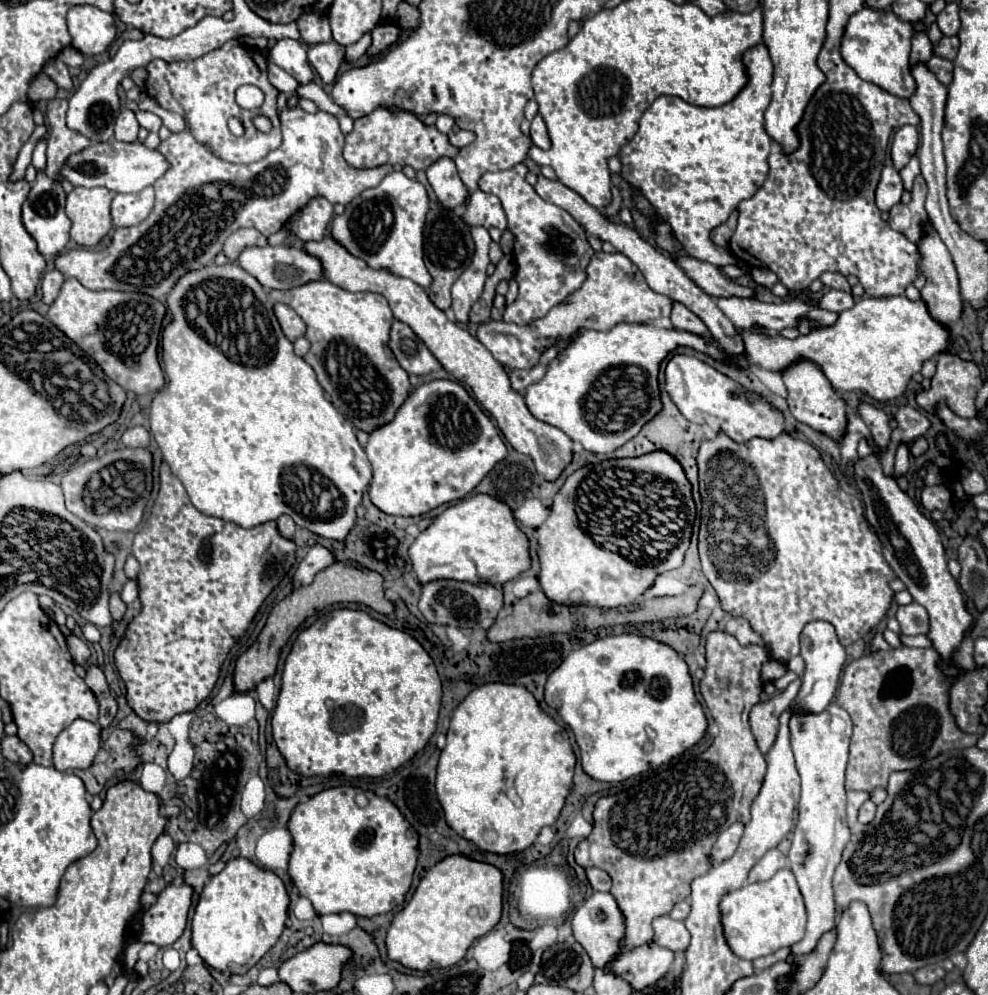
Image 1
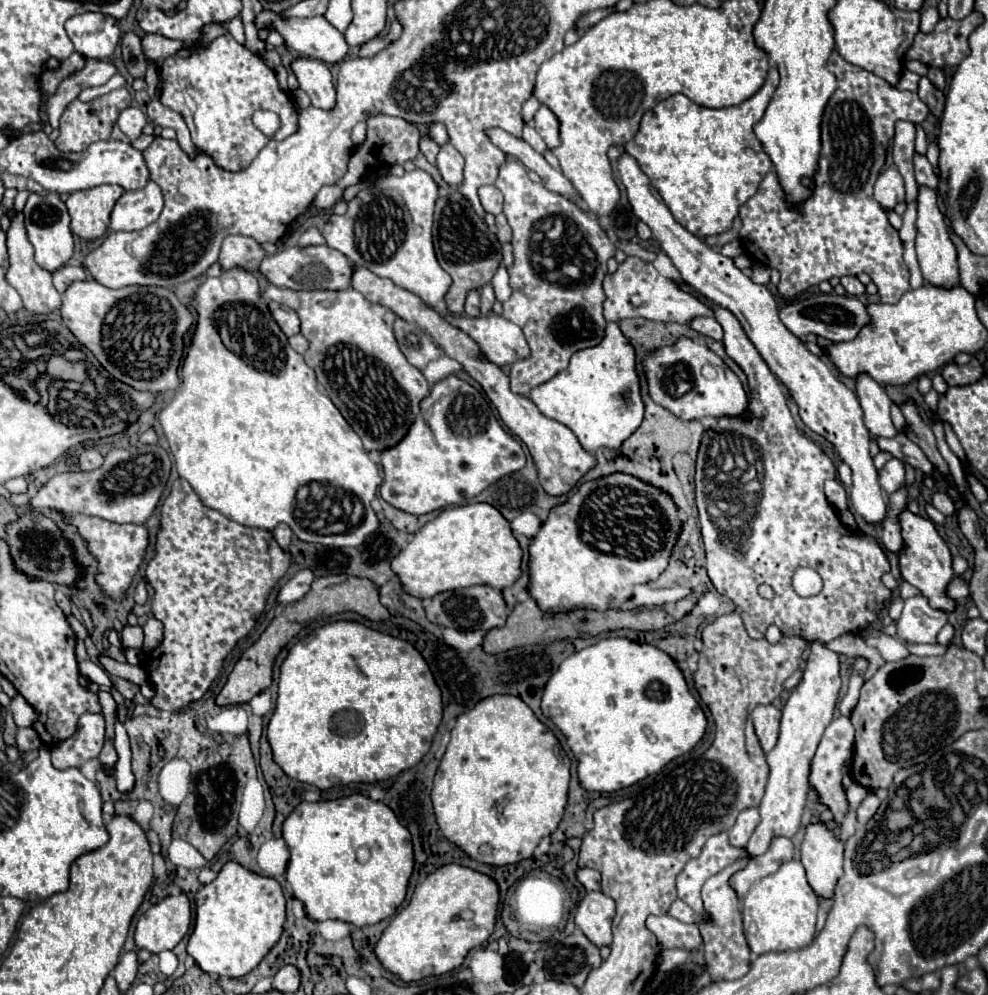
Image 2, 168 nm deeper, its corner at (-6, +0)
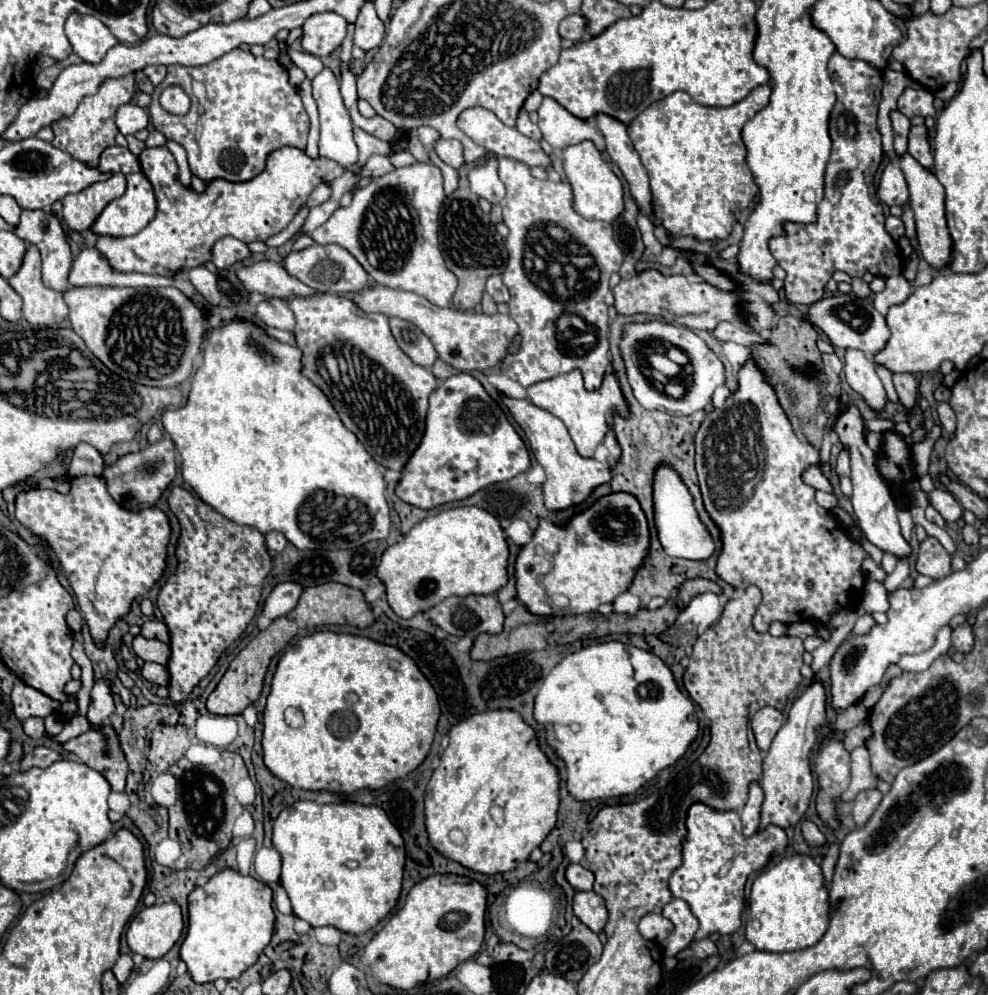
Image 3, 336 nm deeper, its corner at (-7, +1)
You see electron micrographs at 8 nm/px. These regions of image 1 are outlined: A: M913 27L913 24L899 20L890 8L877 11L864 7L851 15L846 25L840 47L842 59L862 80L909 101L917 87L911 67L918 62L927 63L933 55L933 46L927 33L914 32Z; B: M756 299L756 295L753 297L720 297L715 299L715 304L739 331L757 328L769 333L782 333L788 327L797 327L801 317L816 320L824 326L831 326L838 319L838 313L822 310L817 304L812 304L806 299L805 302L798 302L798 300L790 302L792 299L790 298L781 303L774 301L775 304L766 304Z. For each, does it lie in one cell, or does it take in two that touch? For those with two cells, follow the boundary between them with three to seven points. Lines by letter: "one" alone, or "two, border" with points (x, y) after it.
A: two, border (914, 32), (910, 40), (911, 48), (909, 55), (909, 62), (912, 65)
B: one

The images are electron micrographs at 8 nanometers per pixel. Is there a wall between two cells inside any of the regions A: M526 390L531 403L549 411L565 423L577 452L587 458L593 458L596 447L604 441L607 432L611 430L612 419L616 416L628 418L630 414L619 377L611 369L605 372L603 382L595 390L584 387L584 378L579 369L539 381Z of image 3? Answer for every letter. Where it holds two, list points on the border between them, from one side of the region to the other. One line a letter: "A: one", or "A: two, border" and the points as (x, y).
A: one

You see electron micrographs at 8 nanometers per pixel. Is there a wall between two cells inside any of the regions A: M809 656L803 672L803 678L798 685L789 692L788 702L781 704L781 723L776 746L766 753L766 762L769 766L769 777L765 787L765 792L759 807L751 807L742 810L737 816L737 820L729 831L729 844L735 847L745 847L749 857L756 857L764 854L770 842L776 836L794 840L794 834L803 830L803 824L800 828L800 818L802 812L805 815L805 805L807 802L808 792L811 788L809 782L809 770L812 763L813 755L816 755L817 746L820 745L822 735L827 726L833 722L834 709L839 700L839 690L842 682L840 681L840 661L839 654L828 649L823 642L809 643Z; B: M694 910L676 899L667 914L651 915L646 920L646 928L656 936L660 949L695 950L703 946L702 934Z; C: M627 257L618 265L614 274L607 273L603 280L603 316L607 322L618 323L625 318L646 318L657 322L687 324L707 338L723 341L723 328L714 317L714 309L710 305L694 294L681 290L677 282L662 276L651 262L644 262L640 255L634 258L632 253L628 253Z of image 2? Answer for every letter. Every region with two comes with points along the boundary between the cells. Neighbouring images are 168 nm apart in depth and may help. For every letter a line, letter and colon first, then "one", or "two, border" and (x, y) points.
A: two, border (759, 807), (759, 822), (744, 846)
B: two, border (667, 914), (685, 923), (696, 923)
C: two, border (713, 317), (711, 315), (701, 315), (695, 317), (689, 324)

